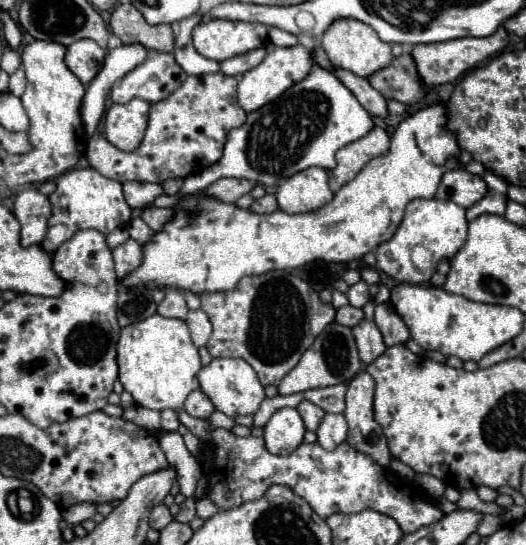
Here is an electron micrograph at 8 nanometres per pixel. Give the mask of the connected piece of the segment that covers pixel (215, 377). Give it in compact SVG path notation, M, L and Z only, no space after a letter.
M214 358L208 366L198 372L198 382L202 392L212 400L214 408L226 416L248 416L260 408L264 396L264 386L260 384L256 372L250 364L240 358Z

